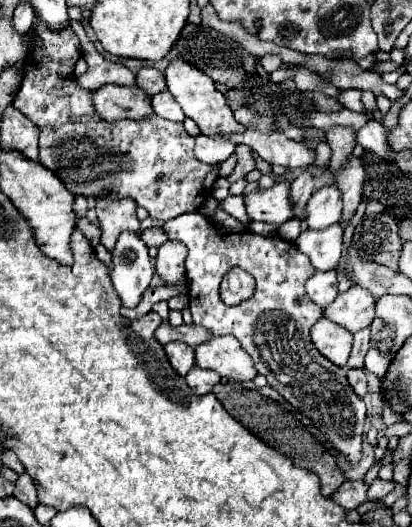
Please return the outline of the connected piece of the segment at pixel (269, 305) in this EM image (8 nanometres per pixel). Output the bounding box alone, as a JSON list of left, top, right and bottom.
[164,213,366,463]

